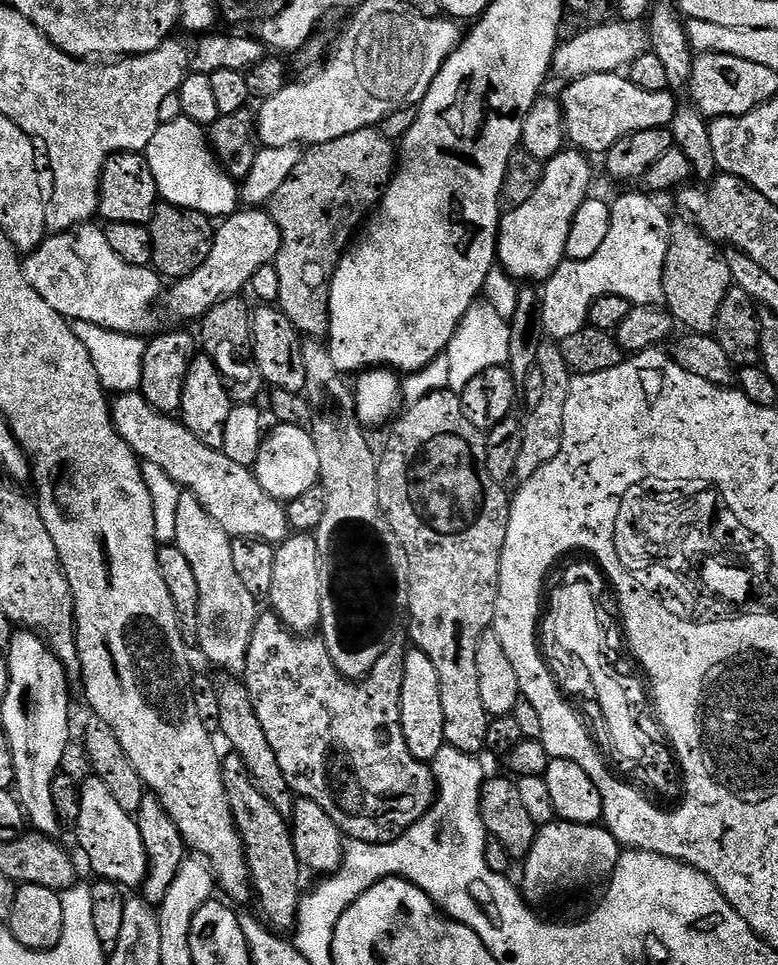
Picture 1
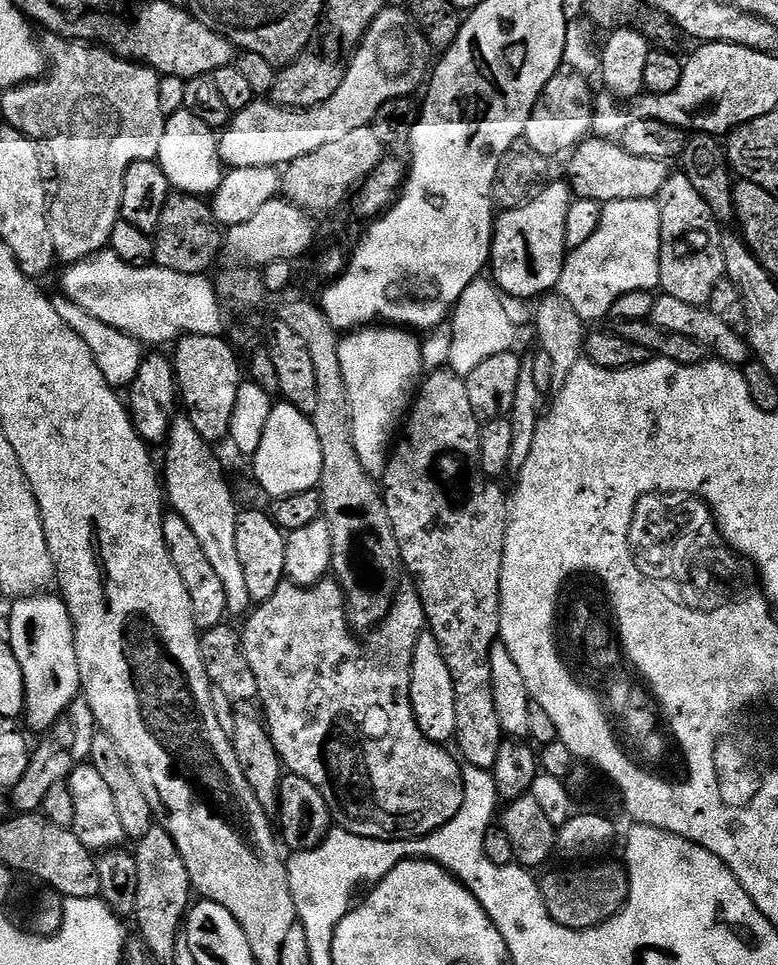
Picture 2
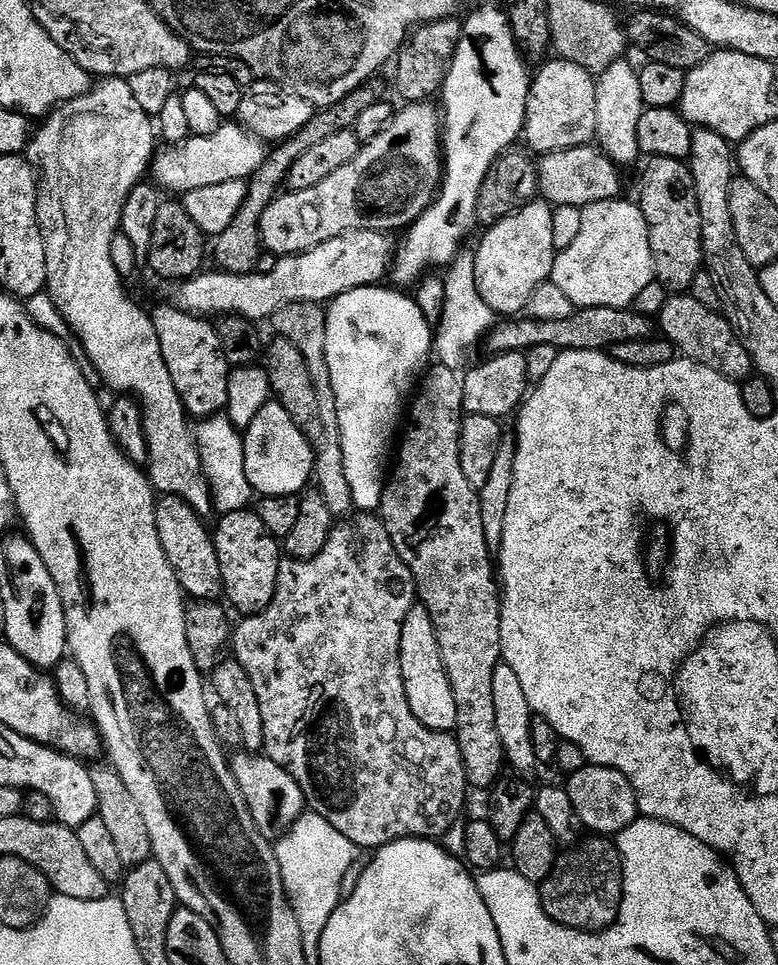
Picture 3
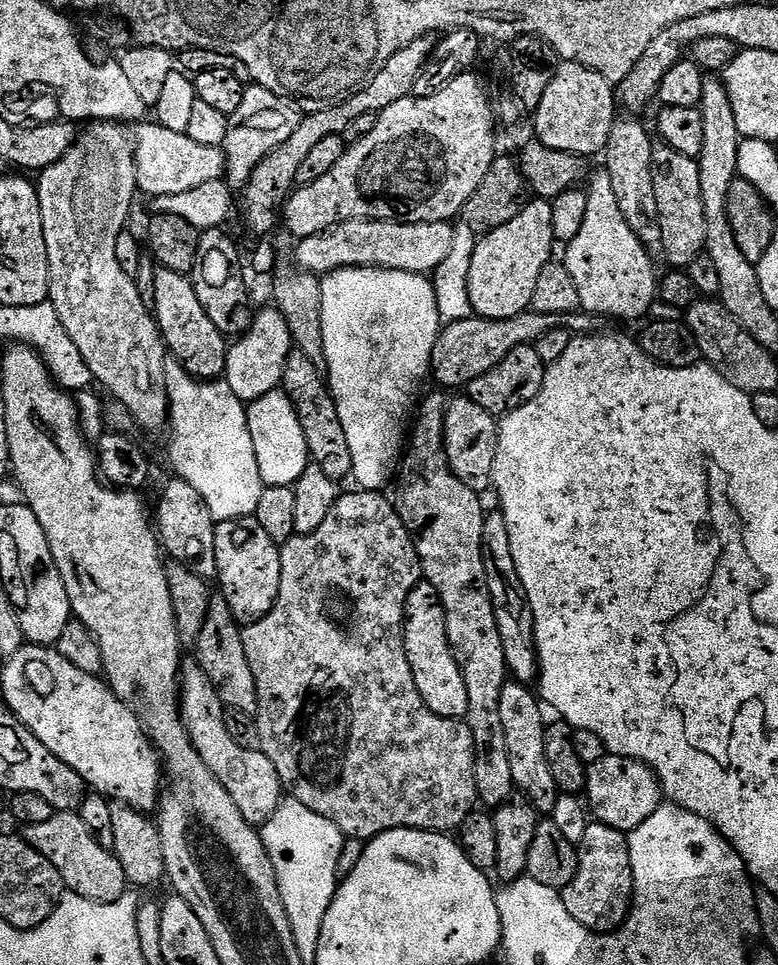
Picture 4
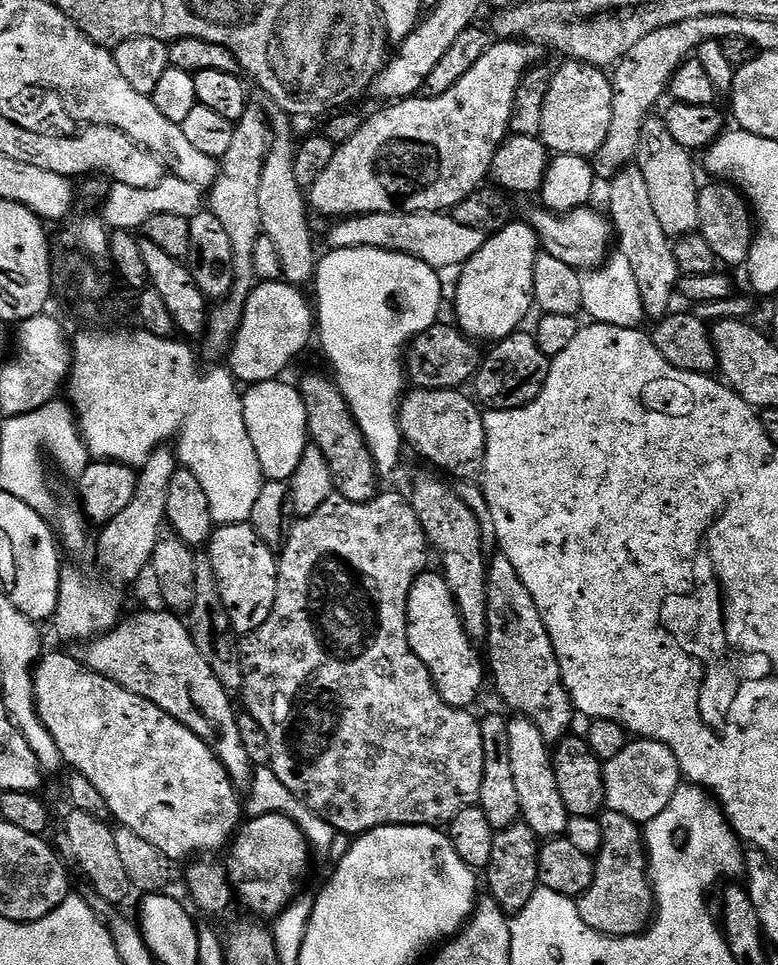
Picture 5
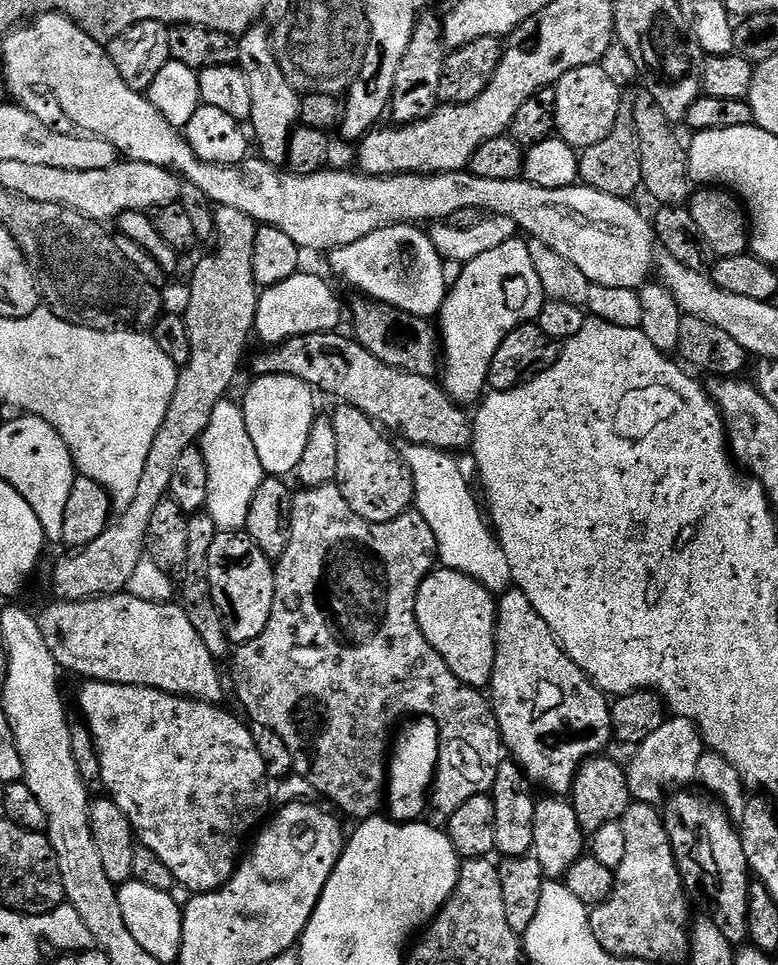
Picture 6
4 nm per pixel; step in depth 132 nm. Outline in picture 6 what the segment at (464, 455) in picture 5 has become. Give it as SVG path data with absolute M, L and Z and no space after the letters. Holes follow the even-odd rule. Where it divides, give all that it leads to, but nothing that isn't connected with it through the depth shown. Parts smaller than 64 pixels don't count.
M333 330L295 336L278 346L260 350L264 352L253 358L251 375L286 375L300 379L317 393L325 392L340 404L362 410L373 424L387 430L393 437L401 436L404 444L421 444L449 454L456 454L459 448L467 449L471 445L472 420L469 413L467 416L464 413L467 411L453 404L433 377L394 370L378 362L378 358L374 358L374 354L370 354L357 340L340 334Z

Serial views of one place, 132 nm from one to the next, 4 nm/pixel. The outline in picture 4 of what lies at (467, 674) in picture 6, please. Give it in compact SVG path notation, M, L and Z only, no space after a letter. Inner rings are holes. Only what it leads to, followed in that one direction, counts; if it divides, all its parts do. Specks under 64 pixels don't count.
M427 582L414 585L404 603L404 649L424 705L442 718L459 720L467 717L466 682L450 650L444 607L438 598L438 590Z

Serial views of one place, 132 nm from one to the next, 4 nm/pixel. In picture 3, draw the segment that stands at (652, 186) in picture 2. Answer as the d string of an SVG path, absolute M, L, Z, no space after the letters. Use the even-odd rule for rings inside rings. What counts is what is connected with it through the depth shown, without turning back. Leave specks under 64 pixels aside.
M595 143L574 146L541 155L539 195L556 208L588 208L594 202L615 200L621 195L624 184L620 181L621 169L615 160Z

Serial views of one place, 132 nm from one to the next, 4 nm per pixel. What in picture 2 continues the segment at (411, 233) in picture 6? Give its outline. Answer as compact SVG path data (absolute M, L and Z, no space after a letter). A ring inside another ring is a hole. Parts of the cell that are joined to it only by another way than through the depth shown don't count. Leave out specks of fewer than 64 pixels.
M365 326L347 333L337 346L352 445L361 465L372 478L383 477L388 467L390 445L397 435L398 425L411 409L413 393L417 391L422 376L421 341L412 336L415 335L411 331L396 326Z

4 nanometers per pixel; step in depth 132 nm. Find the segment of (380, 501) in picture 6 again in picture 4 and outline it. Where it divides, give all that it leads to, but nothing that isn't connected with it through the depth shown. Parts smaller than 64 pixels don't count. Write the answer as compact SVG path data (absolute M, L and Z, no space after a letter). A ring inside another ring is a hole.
M294 350L286 358L286 366L280 382L282 390L297 411L311 463L319 466L322 474L326 474L331 480L343 481L343 476L347 477L352 471L352 455L350 446L346 446L346 434L336 416L336 403L321 369L316 368L314 362L306 358L306 354Z

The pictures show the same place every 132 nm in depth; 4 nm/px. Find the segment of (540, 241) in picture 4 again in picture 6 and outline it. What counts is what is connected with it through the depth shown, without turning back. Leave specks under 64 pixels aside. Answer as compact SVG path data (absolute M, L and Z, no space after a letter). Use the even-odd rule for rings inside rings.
M523 239L502 242L486 254L469 260L459 269L460 277L451 281L438 313L438 336L442 341L442 387L457 406L475 405L488 388L488 371L498 346L519 326L535 321L546 297L534 274L530 250Z

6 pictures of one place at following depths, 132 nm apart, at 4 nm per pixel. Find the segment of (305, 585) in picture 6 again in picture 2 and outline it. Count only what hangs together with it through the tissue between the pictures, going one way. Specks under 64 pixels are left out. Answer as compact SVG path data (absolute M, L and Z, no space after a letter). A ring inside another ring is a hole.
M325 578L319 584L310 588L282 586L276 593L265 600L263 604L253 607L248 621L244 624L244 632L239 633L240 647L244 650L244 657L256 679L256 694L259 703L264 703L263 719L266 721L268 735L272 738L272 745L280 756L283 767L299 779L305 780L316 787L322 798L328 803L329 814L335 827L345 828L350 834L370 838L371 840L419 840L422 836L438 831L446 826L459 814L464 801L464 782L462 768L456 765L457 757L447 752L447 747L439 743L432 743L422 734L416 724L416 716L412 712L412 661L417 655L416 639L422 628L422 608L419 603L400 604L391 609L381 620L378 627L371 633L368 644L359 644L350 633L348 613L346 611L345 593L335 579Z

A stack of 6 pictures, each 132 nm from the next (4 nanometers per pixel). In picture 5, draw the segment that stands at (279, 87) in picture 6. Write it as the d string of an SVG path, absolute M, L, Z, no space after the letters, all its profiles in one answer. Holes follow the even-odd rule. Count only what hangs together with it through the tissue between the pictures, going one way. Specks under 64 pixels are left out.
M281 110L273 113L270 123L274 139L262 166L262 182L258 186L258 210L262 210L263 235L268 236L274 246L278 246L278 258L282 258L284 271L283 279L297 286L311 285L316 279L318 251L312 245L312 228L308 225L310 208L306 203L306 192L298 186L298 178L294 178L297 149L294 140L292 144L294 124L287 113Z

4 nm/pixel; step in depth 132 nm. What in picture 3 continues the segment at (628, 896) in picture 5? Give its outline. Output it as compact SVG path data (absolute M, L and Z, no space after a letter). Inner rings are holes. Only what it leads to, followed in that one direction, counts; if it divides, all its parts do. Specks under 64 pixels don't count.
M600 834L588 839L592 840L582 841L581 839L557 859L554 870L547 880L543 881L542 899L548 915L560 924L568 928L576 928L579 932L602 932L616 923L616 919L620 917L620 908L624 904L624 881L626 879L624 857L619 847L613 841L612 844L608 841L611 839Z

